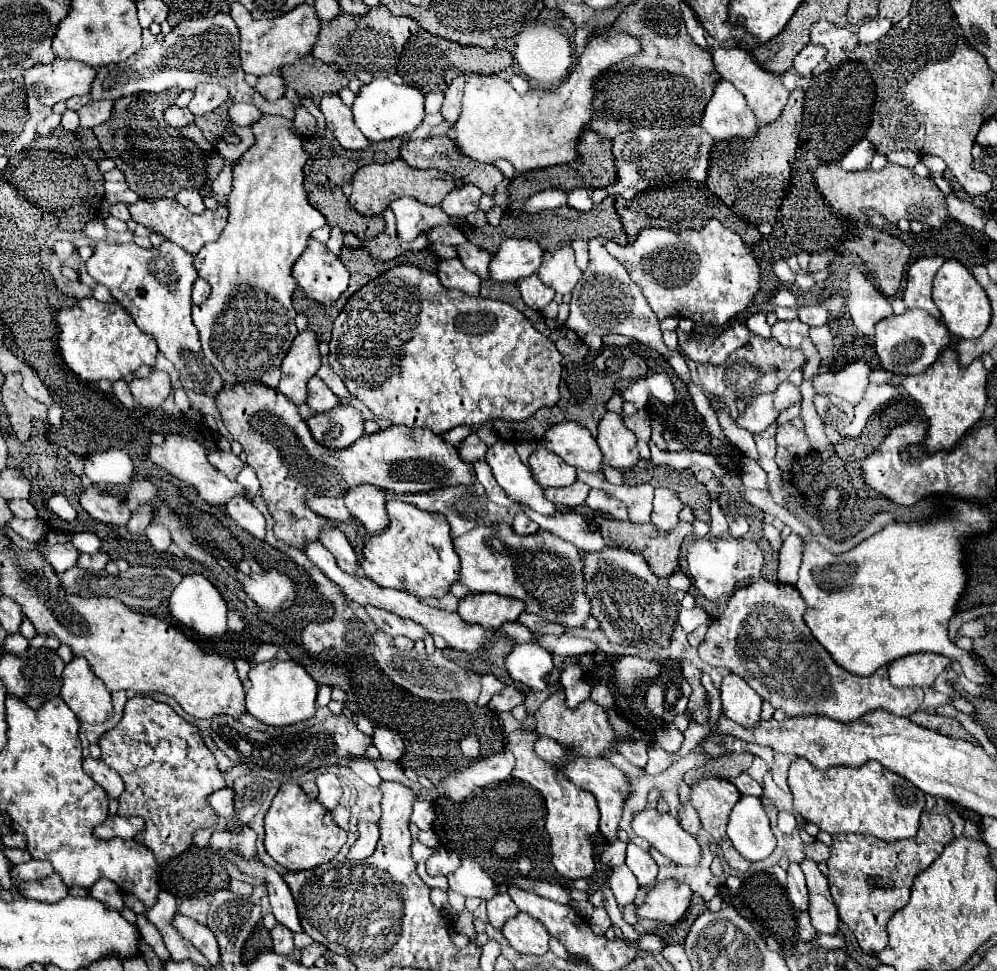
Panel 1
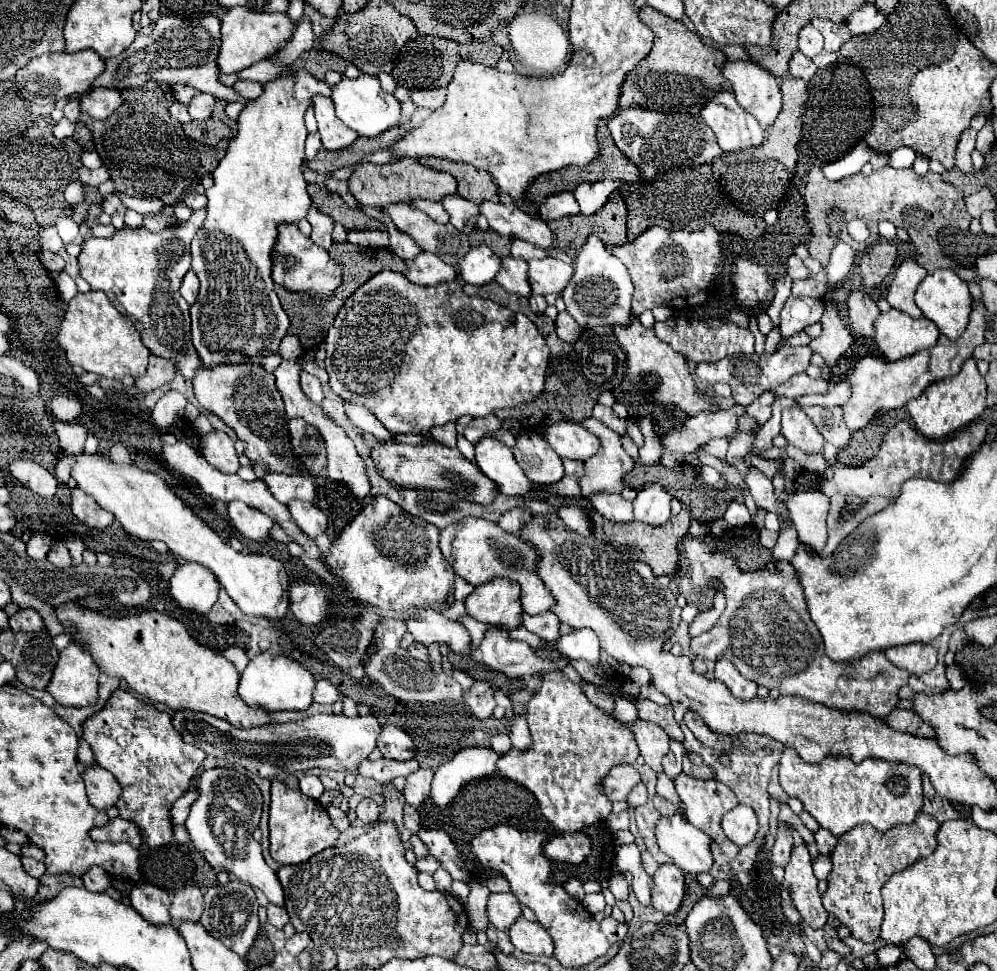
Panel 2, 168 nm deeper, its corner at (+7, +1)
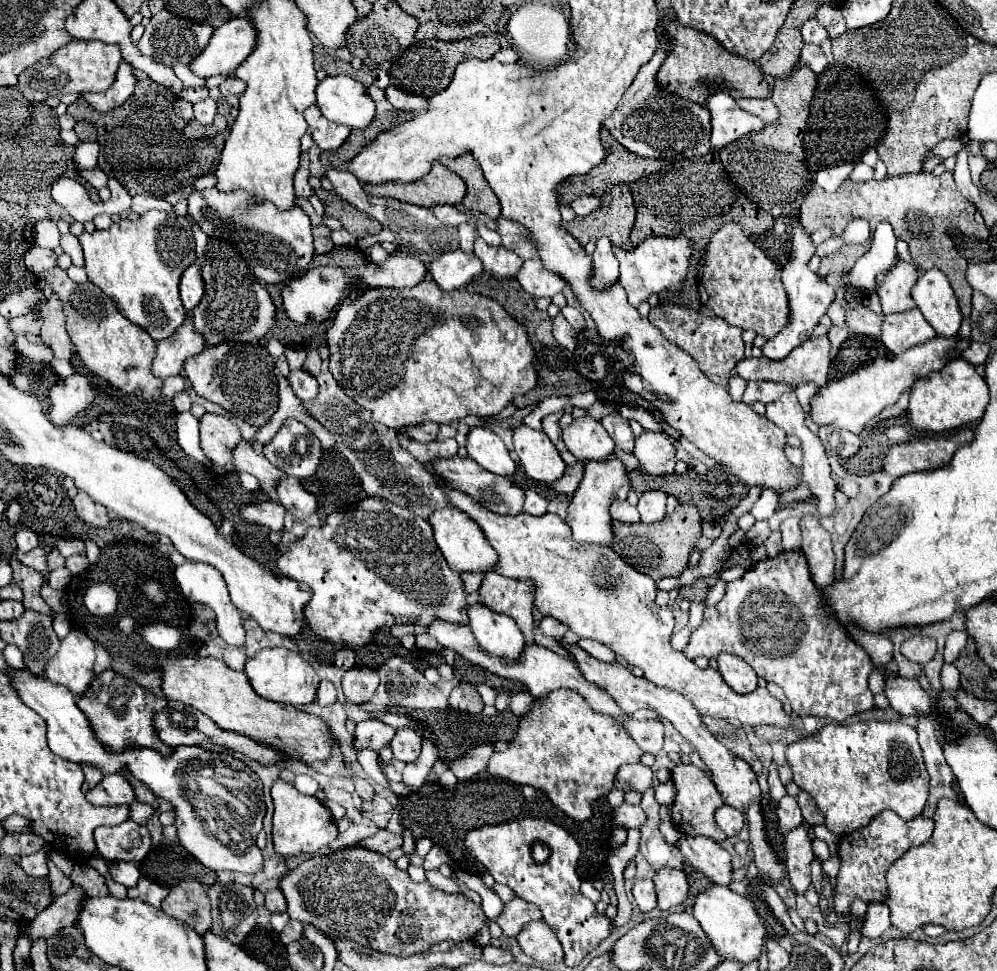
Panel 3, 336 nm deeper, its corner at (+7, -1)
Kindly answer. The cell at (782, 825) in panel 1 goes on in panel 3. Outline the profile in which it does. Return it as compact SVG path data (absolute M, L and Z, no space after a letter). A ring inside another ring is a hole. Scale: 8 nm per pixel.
M817 858L812 861L811 864L811 879L812 879L812 886L818 892L818 896L820 896L820 892L822 892L822 870L821 870L821 863Z

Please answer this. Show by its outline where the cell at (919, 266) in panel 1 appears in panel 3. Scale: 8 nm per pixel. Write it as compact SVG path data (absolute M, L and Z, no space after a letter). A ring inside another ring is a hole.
M896 262L896 266L880 280L878 298L882 314L896 314L912 310L916 304L910 296L910 288L918 280L918 272L908 262Z

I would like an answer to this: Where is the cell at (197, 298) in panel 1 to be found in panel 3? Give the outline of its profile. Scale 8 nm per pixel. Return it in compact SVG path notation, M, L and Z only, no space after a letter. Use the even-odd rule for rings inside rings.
M192 264L182 274L182 280L180 280L180 300L182 300L184 308L190 312L192 308L198 306L202 296L204 296L202 270L200 270L200 264Z

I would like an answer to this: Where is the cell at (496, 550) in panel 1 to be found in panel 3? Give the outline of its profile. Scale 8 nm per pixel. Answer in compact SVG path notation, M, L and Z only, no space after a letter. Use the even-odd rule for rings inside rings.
M444 506L440 510L434 510L428 516L428 522L434 530L434 540L436 540L438 548L442 550L448 566L454 572L488 572L488 570L492 570L492 566L496 562L496 552L488 546L488 540L484 538L480 526L476 526L472 522L472 518L468 518L468 514L464 514L456 508Z

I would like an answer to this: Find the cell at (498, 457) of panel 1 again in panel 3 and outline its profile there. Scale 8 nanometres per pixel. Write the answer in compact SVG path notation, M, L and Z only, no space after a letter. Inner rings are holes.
M484 426L470 428L466 434L466 450L468 456L488 472L512 476L516 470L516 462L510 458L504 442L490 428Z

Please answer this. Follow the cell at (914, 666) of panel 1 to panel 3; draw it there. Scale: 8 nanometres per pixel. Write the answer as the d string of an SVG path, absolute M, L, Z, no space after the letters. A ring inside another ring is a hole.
M910 636L910 638L906 638L902 642L902 648L900 650L902 650L902 654L908 660L924 666L928 660L934 658L936 642L932 638L928 638L928 636Z

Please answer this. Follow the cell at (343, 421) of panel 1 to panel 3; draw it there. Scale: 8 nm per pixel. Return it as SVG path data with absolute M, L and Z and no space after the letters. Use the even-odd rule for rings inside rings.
M294 418L284 420L274 438L264 444L262 452L276 468L296 478L310 478L322 458L320 440Z

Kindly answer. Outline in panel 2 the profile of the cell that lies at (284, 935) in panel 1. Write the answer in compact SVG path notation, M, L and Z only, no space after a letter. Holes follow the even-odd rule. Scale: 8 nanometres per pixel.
M268 904L268 922L270 922L274 928L282 930L282 928L290 922L290 918L288 918L288 914L286 914L284 908L276 908L274 904Z

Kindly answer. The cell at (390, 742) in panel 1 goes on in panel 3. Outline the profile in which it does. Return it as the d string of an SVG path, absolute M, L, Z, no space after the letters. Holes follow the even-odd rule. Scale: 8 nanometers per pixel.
M402 728L392 738L390 746L392 746L392 752L398 760L414 762L420 754L420 742L422 742L422 738L418 732L414 732L412 728Z

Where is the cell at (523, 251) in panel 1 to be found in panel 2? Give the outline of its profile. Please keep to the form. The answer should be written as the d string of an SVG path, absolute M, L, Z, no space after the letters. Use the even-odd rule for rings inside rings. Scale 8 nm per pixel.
M478 246L478 248L472 248L472 252L464 256L464 260L460 260L458 274L460 274L460 280L468 284L484 286L496 278L500 268L502 268L502 258L496 256L488 246Z

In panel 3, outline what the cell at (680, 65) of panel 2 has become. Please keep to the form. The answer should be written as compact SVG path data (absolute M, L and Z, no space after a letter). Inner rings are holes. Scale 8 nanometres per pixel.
M678 22L666 24L666 34L670 36L668 58L658 72L658 82L666 90L674 88L682 98L706 104L706 100L722 90L728 90L732 98L770 98L770 78L766 78L760 66L744 56L728 52L716 38L708 38L708 34L682 26Z

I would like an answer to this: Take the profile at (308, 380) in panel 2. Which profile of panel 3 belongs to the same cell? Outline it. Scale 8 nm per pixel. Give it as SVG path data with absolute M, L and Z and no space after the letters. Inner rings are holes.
M298 368L298 370L290 370L288 380L290 380L292 392L294 392L302 402L312 400L312 398L316 396L318 382L316 382L316 378L314 378L310 372L306 372L306 370L302 370L302 368Z

